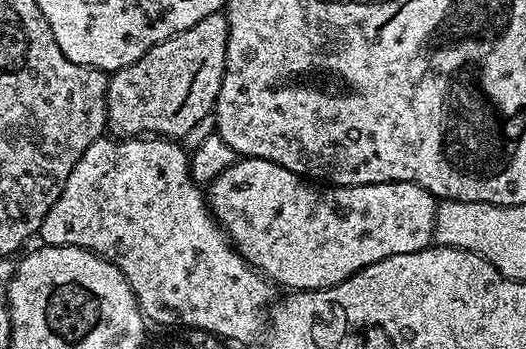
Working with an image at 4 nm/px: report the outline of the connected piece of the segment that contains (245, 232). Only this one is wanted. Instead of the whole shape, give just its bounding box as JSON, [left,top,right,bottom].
[205,157,437,291]

